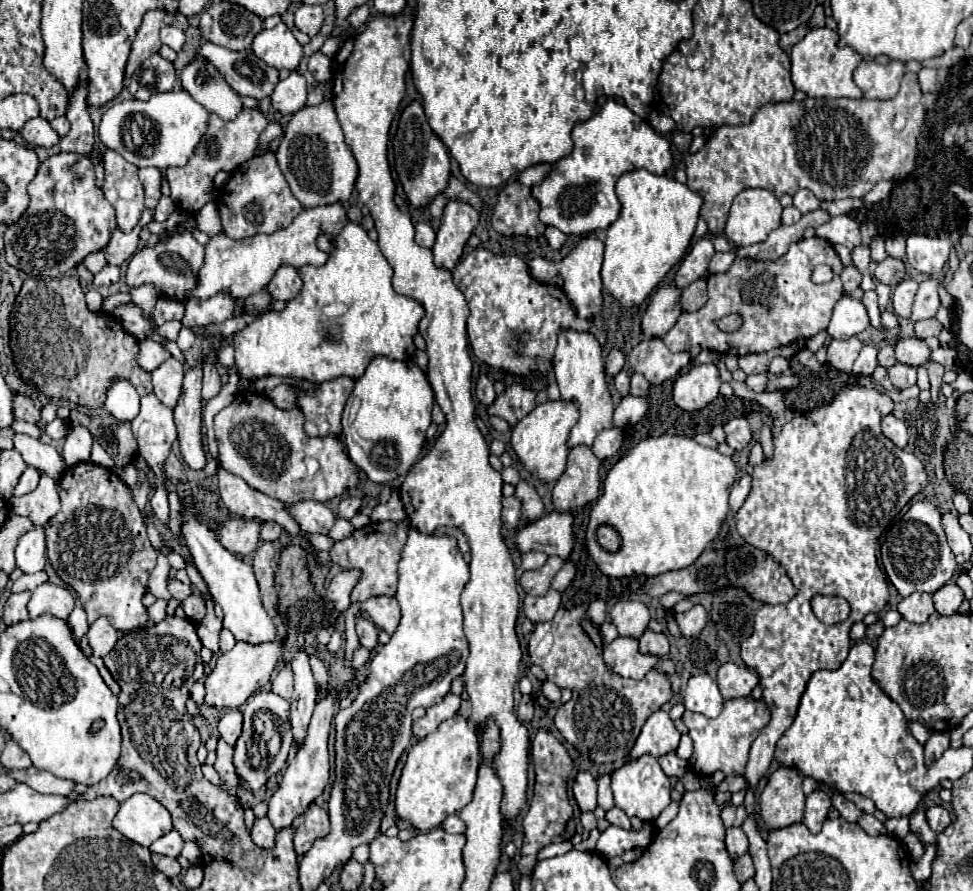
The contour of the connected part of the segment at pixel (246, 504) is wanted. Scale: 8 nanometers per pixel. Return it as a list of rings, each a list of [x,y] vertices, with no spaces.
[[[221,469],[217,471],[219,477],[219,491],[221,499],[227,505],[227,509],[243,519],[257,519],[257,521],[275,521],[283,525],[283,529],[289,535],[305,537],[307,533],[297,525],[293,515],[287,511],[285,503],[279,499],[267,497],[265,493],[251,489],[241,477],[231,475],[229,471]]]

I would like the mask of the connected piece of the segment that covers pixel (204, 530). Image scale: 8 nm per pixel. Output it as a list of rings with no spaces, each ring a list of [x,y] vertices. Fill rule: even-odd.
[[[189,495],[183,497],[179,515],[181,515],[181,533],[185,537],[187,549],[191,551],[193,563],[203,575],[205,583],[209,585],[209,591],[215,603],[223,607],[223,613],[225,613],[223,627],[229,629],[237,641],[247,641],[257,645],[257,643],[277,639],[277,629],[261,605],[261,595],[259,595],[259,587],[251,565],[221,545],[221,541],[217,539],[217,533],[201,519],[201,511],[197,509],[197,505],[193,505],[193,497]]]

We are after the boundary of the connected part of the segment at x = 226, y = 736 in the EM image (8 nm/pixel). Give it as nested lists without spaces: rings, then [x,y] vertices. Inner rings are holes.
[[[239,711],[223,713],[223,717],[219,719],[219,735],[221,735],[221,739],[227,745],[233,747],[237,743],[239,735],[241,735],[241,725],[243,725],[243,719],[241,719]]]

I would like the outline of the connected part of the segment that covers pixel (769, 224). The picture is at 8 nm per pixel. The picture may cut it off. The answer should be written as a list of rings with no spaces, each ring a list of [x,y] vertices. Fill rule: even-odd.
[[[745,189],[731,205],[725,237],[737,247],[755,245],[767,239],[767,235],[781,227],[781,203],[765,189]]]

